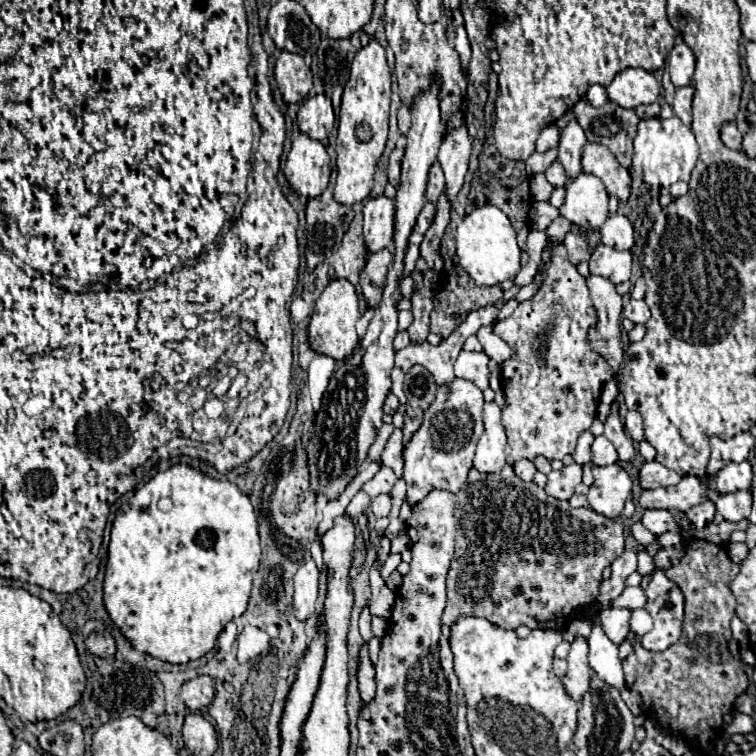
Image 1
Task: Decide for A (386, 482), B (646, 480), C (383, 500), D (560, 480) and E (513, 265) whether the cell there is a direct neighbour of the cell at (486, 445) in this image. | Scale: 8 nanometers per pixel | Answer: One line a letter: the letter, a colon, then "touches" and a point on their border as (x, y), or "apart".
A: apart
B: apart
C: apart
D: apart
E: apart

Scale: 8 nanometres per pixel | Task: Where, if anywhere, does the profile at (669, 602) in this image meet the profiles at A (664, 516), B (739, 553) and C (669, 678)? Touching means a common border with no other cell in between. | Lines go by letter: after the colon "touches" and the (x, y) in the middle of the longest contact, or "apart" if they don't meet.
A: apart
B: apart
C: touches (682, 619)

